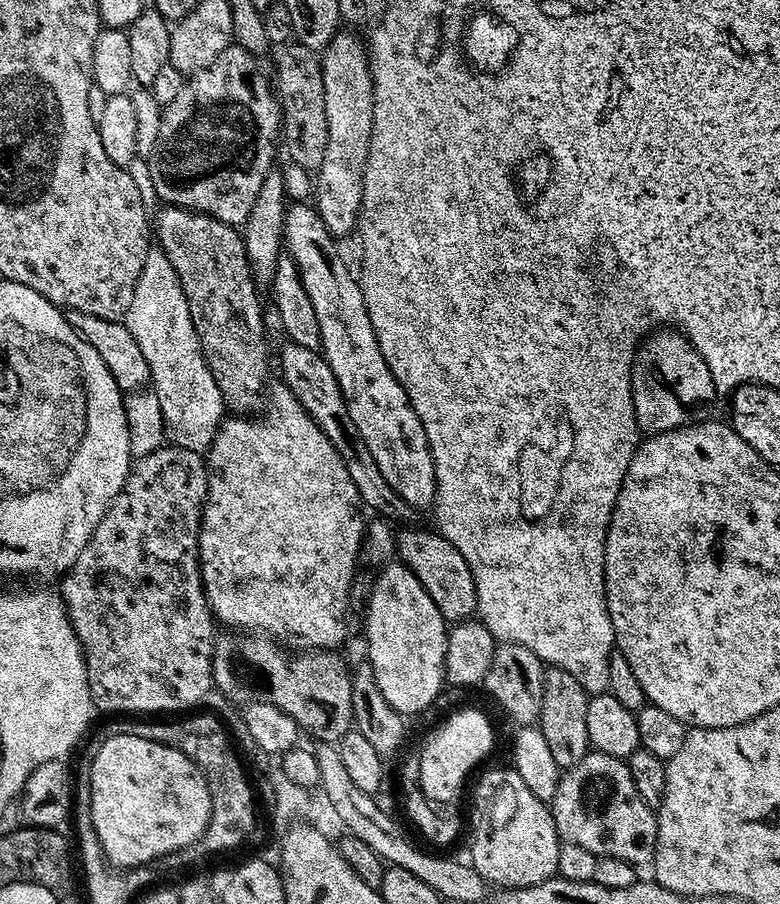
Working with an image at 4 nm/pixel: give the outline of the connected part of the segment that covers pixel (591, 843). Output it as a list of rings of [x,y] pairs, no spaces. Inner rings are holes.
[[[589,751],[578,766],[561,775],[558,794],[550,807],[563,843],[583,846],[598,858],[622,858],[644,870],[656,858],[660,821],[654,808],[644,801],[636,776],[628,766],[610,754]]]

